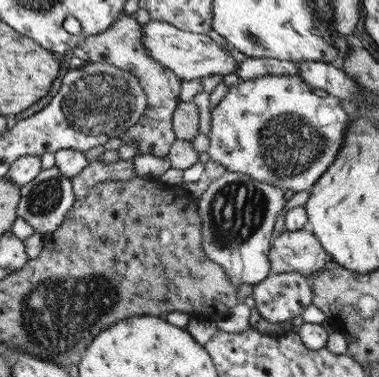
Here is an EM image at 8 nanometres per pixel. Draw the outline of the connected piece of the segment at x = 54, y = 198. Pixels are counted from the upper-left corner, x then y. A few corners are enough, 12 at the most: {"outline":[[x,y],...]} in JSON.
{"outline":[[55,166],[19,189],[16,213],[51,234],[74,204]]}

